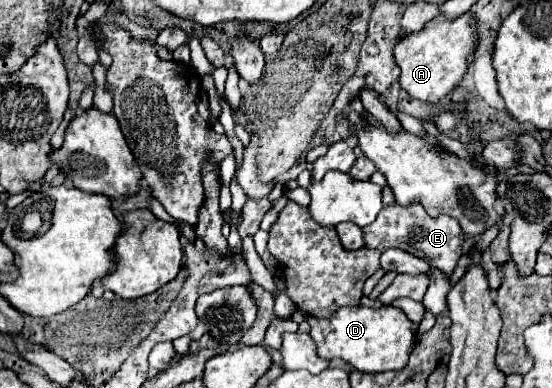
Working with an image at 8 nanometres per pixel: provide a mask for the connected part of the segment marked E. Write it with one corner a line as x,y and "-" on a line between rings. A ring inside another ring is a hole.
401,204
385,206
379,212
377,220
363,228
363,238
365,238
367,248
377,248
381,252
385,252
387,248
403,248
403,250
411,252
413,256
427,258
427,262
431,266
443,270
445,274
451,274
455,270
457,260
461,256
463,240
465,240
457,220
451,220
449,216
431,218
431,216
427,216
427,212
421,204
411,204
407,208
403,208

